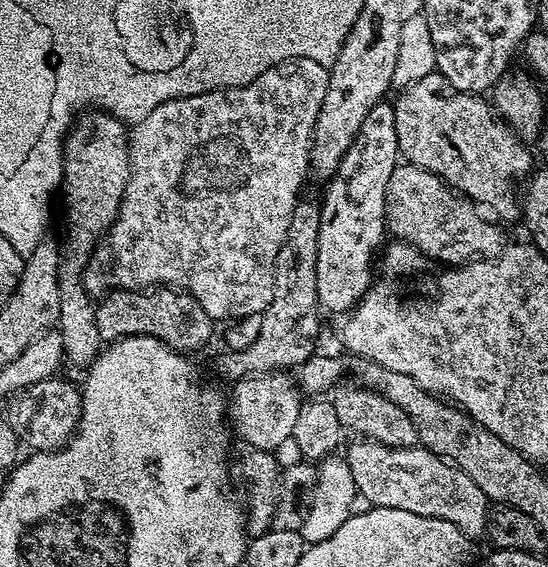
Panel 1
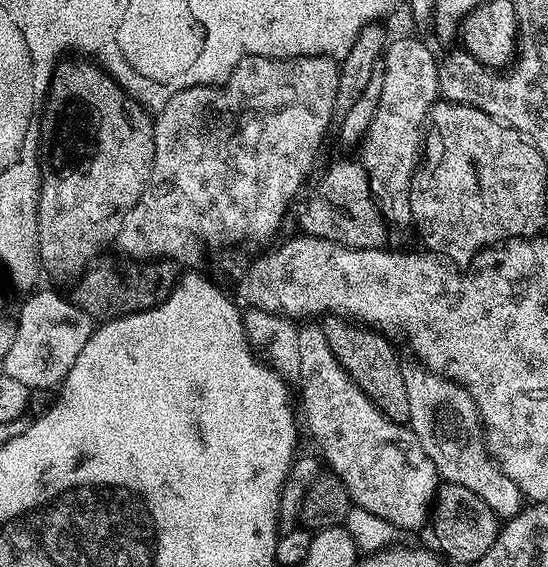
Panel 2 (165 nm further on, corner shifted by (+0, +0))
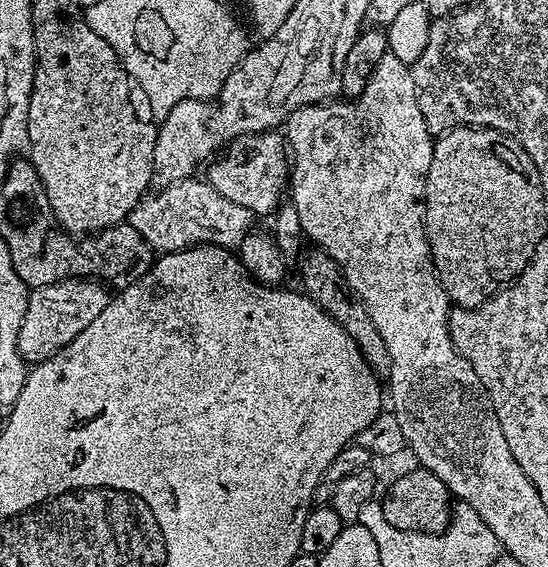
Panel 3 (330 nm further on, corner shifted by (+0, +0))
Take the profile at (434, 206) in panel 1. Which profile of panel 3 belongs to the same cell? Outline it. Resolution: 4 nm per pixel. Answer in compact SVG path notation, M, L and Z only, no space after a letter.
M279 131L255 132L236 136L207 165L206 179L230 202L246 206L257 217L272 214L286 196L290 184L290 156L286 151L286 140Z

